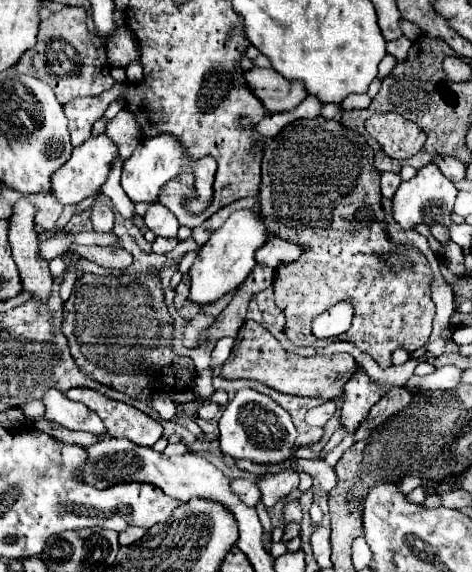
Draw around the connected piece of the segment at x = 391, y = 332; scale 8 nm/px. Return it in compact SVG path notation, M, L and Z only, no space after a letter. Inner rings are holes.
M317 116L317 118L303 118L303 120L295 120L291 122L289 126L285 126L275 138L271 138L265 146L265 152L263 152L263 160L261 160L261 214L265 216L267 220L267 228L269 228L269 234L275 234L279 238L285 238L285 240L291 240L291 242L299 242L303 246L303 254L301 258L293 261L293 264L287 264L287 266L281 266L275 270L275 282L273 282L273 288L275 288L275 302L277 306L285 312L287 316L287 326L285 326L285 332L287 336L299 344L299 346L313 346L315 348L323 348L326 345L326 340L329 339L317 339L311 332L311 322L327 312L331 306L335 306L337 302L349 302L353 308L355 308L355 314L353 314L353 324L347 332L337 336L335 339L338 341L349 341L361 352L365 352L367 356L371 356L373 360L379 364L381 368L387 368L392 364L391 352L395 348L405 348L409 352L421 348L427 340L429 340L429 334L431 334L431 322L433 322L433 300L431 300L431 284L433 284L433 272L431 272L431 266L429 266L425 257L414 247L407 245L393 246L391 238L387 236L387 230L385 230L385 210L383 210L383 204L381 204L381 190L379 190L379 170L375 170L373 166L373 150L371 146L365 142L365 138L355 132L355 130L347 130L343 124L335 122L335 120L327 120L323 116ZM371 240L377 240L377 250L371 250ZM405 258L408 262L413 264L413 270L411 272L399 272L399 274L391 274L387 272L388 262L390 267L394 267L393 264L397 264L395 260L403 260Z

